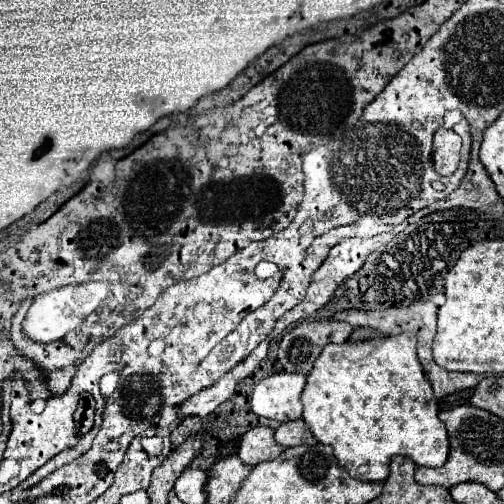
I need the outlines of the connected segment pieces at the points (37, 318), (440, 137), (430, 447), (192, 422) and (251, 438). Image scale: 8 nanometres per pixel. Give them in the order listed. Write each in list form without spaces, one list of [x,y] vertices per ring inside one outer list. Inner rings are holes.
[[[90,281],[80,285],[68,285],[62,289],[54,289],[50,293],[42,293],[34,297],[30,311],[24,317],[22,331],[32,339],[40,343],[50,343],[56,339],[62,339],[66,333],[76,329],[108,295],[108,285],[104,281]]]
[[[438,129],[434,135],[434,151],[432,151],[432,161],[434,169],[440,175],[452,175],[458,169],[460,161],[460,137],[450,131],[450,129]]]
[[[404,333],[404,335],[396,335],[396,337],[384,337],[384,339],[370,339],[370,341],[346,341],[342,345],[326,345],[320,353],[320,357],[314,361],[314,367],[306,379],[306,389],[302,391],[302,405],[304,405],[304,413],[302,419],[308,425],[308,431],[314,435],[316,441],[324,443],[324,445],[332,445],[334,455],[338,459],[338,465],[348,471],[352,477],[356,479],[364,479],[364,481],[378,481],[382,483],[388,477],[388,467],[390,467],[390,457],[394,455],[404,455],[410,457],[416,465],[420,467],[442,467],[448,459],[448,435],[446,435],[446,427],[444,423],[438,419],[438,403],[434,399],[432,387],[422,371],[422,365],[418,361],[416,355],[416,337],[412,333]]]
[[[184,417],[180,421],[180,425],[176,429],[172,429],[170,441],[172,441],[174,447],[178,447],[182,441],[186,441],[192,435],[196,435],[200,429],[202,429],[202,419],[200,417]]]
[[[252,427],[240,439],[238,457],[246,465],[258,465],[262,461],[276,459],[282,453],[282,447],[274,441],[274,431],[270,427]]]

